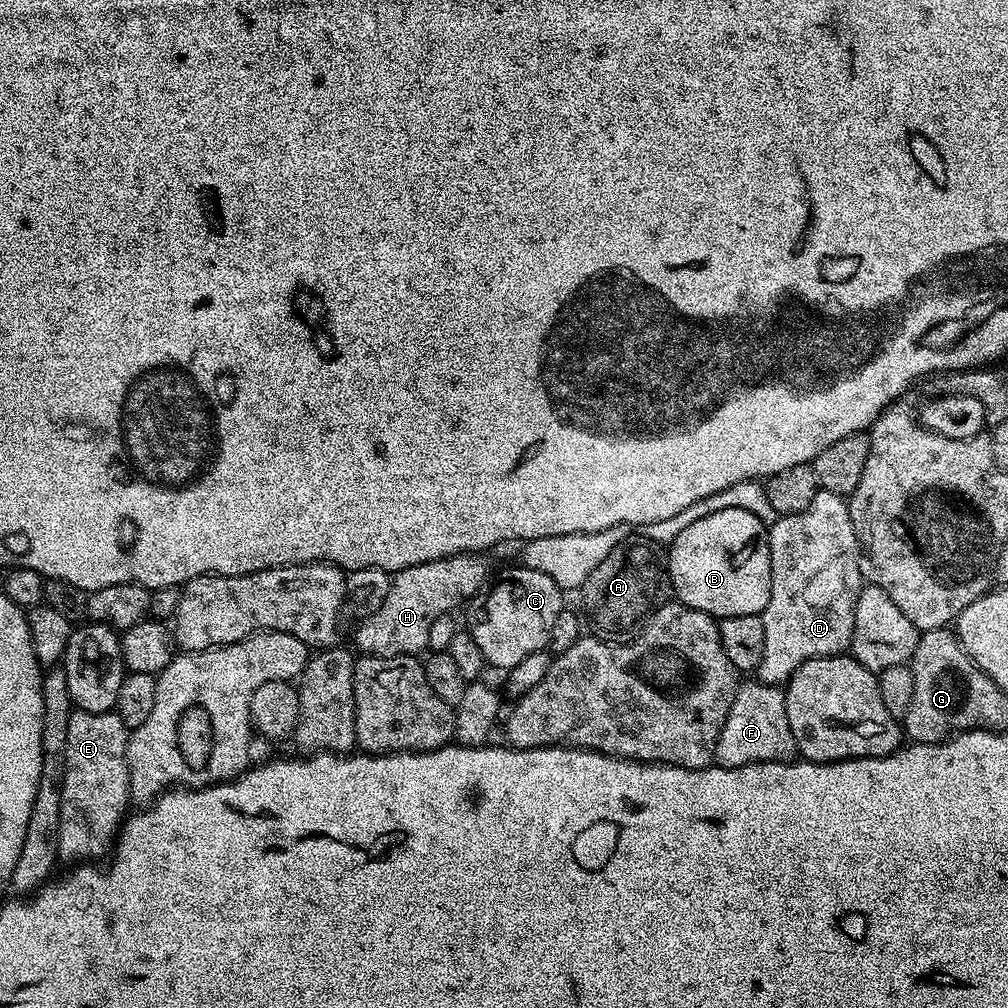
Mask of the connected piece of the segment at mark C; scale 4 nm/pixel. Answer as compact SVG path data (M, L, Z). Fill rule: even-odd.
M523 566L515 567L506 569L496 581L493 579L487 585L486 591L477 592L467 605L467 608L469 607L468 625L466 625L468 635L474 638L485 661L491 667L493 664L494 667L503 668L503 670L518 666L528 655L541 651L547 645L550 626L562 610L562 604L560 604L562 589L556 585L554 578L546 578L546 574L538 570L530 570Z

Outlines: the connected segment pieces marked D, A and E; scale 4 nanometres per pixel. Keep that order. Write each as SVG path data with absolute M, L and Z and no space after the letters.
M821 490L816 493L814 502L810 502L806 510L779 517L777 523L768 529L768 545L772 563L772 585L770 602L766 602L762 613L766 630L766 650L762 650L758 680L762 684L780 686L807 660L819 656L838 656L851 649L856 603L865 580L860 573L860 560L862 564L860 538L854 530L848 500L833 492Z
M636 534L614 546L614 550L610 550L610 554L594 566L592 573L584 579L578 595L584 603L583 615L587 627L589 624L593 628L589 629L597 637L624 638L635 633L641 621L651 616L660 605L669 603L671 592L672 579L668 576L665 549Z
M73 711L72 717L68 720L68 729L64 739L64 751L62 753L62 775L60 777L60 821L58 822L58 834L56 835L56 851L59 859L76 860L72 862L96 862L99 856L107 857L114 844L114 837L118 832L118 825L121 823L122 815L120 811L124 808L124 803L129 803L130 793L128 791L128 763L126 755L128 753L129 733L121 722L120 717L112 712L82 712Z

